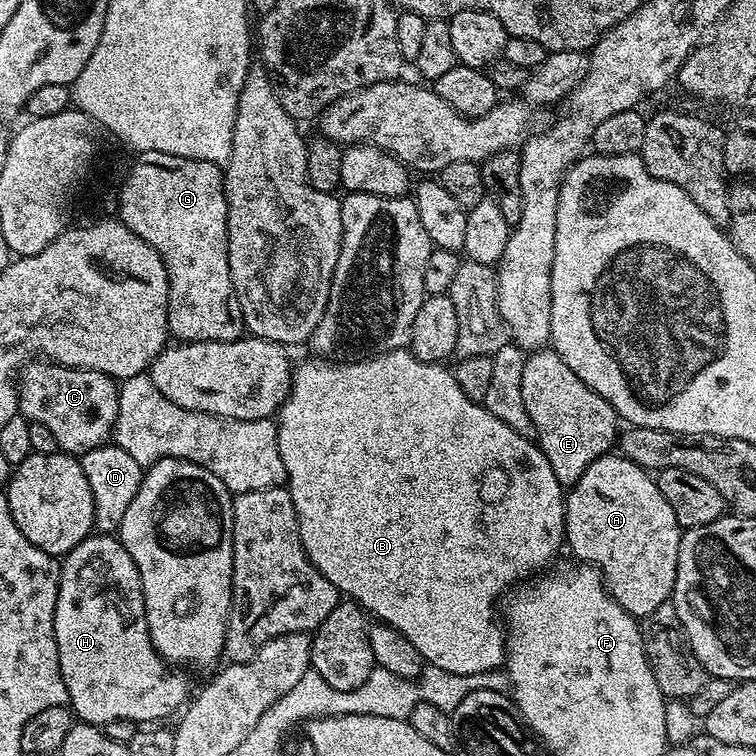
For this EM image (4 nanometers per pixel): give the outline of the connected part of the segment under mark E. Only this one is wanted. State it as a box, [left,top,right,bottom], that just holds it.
[522,350,618,485]

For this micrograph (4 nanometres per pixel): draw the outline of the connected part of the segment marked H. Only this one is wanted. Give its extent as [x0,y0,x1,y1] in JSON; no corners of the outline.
[54,535,190,726]

